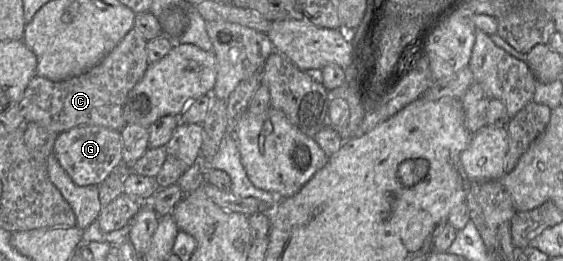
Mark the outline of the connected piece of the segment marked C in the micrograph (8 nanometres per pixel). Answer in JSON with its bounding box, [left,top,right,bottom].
[18,29,147,134]

